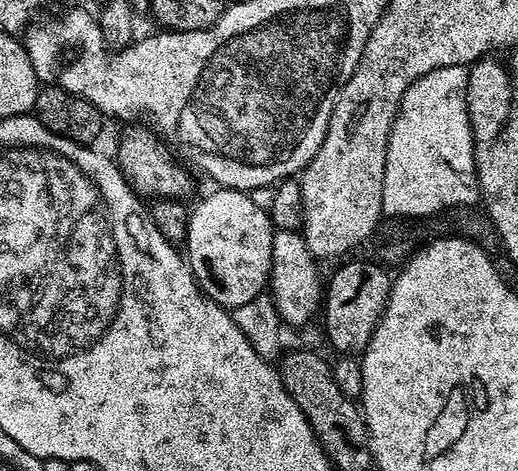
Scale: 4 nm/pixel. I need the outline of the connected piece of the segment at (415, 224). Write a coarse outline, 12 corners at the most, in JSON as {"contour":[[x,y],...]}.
{"contour":[[474,206],[383,221],[368,239],[379,263],[401,263],[457,235],[499,249],[492,220]]}

